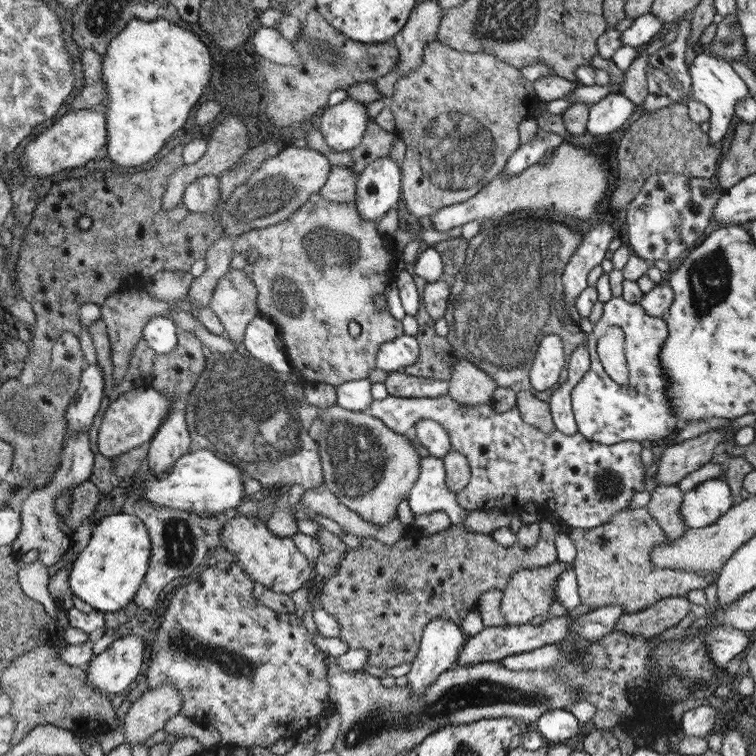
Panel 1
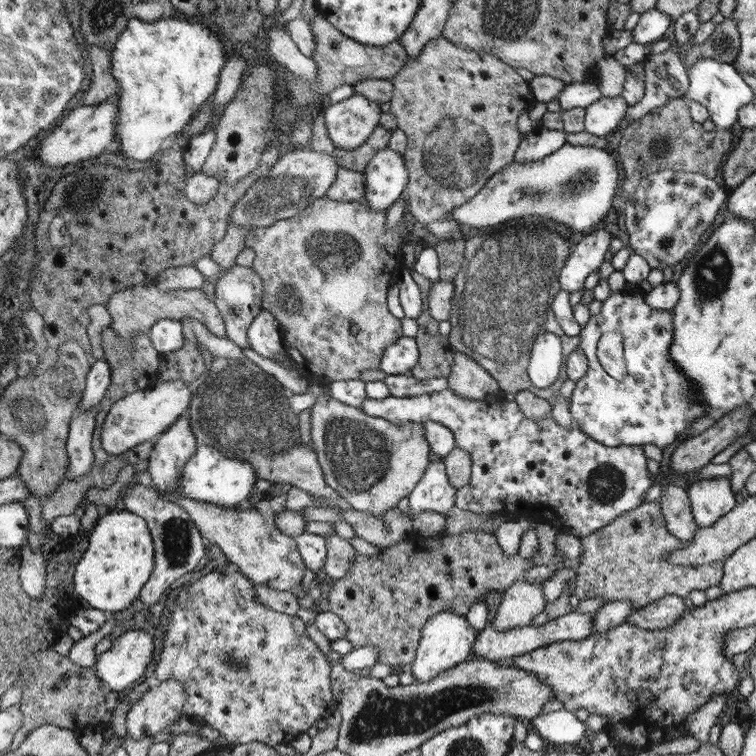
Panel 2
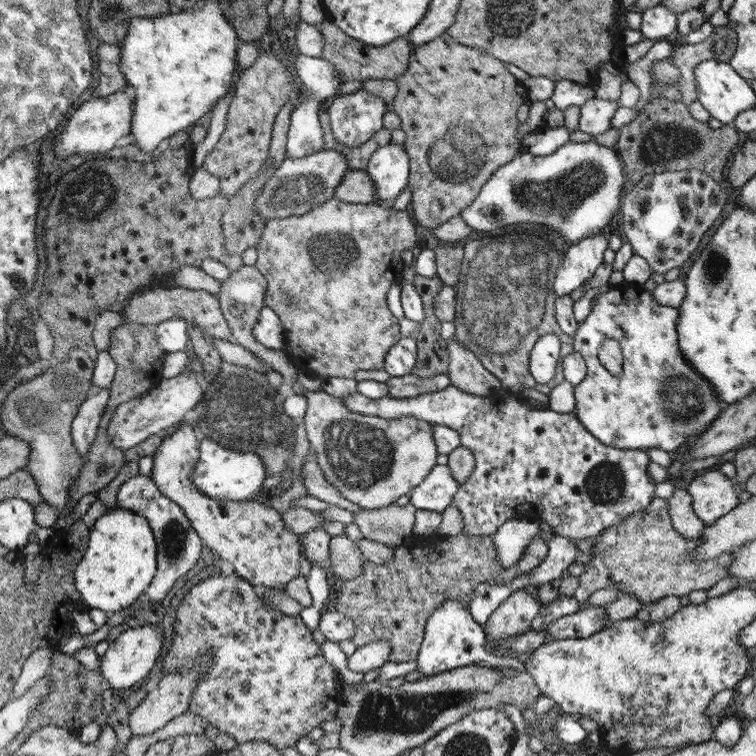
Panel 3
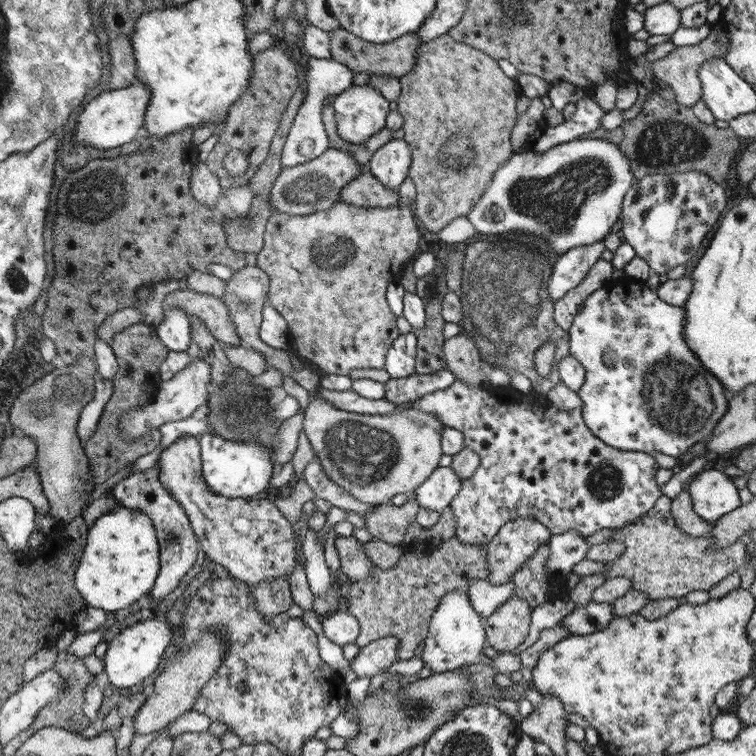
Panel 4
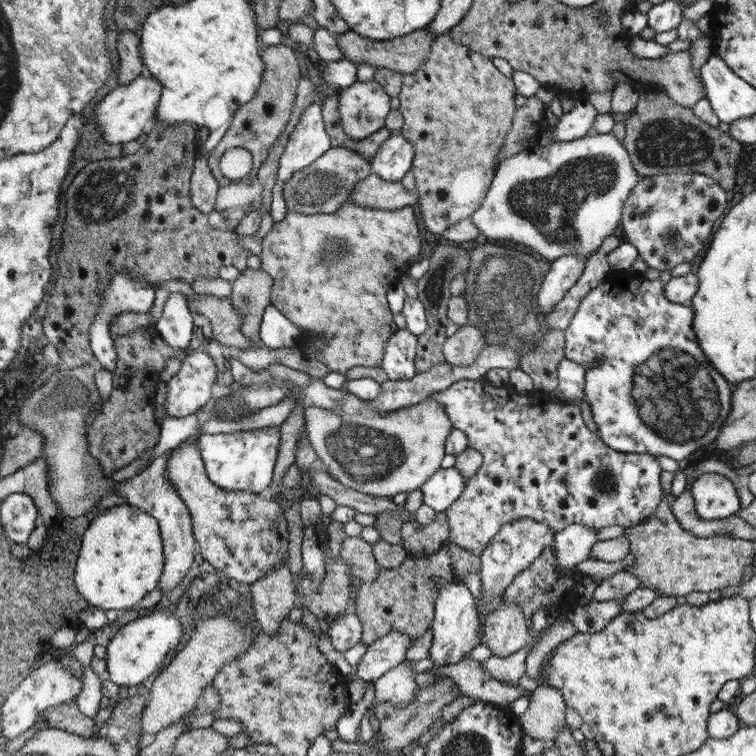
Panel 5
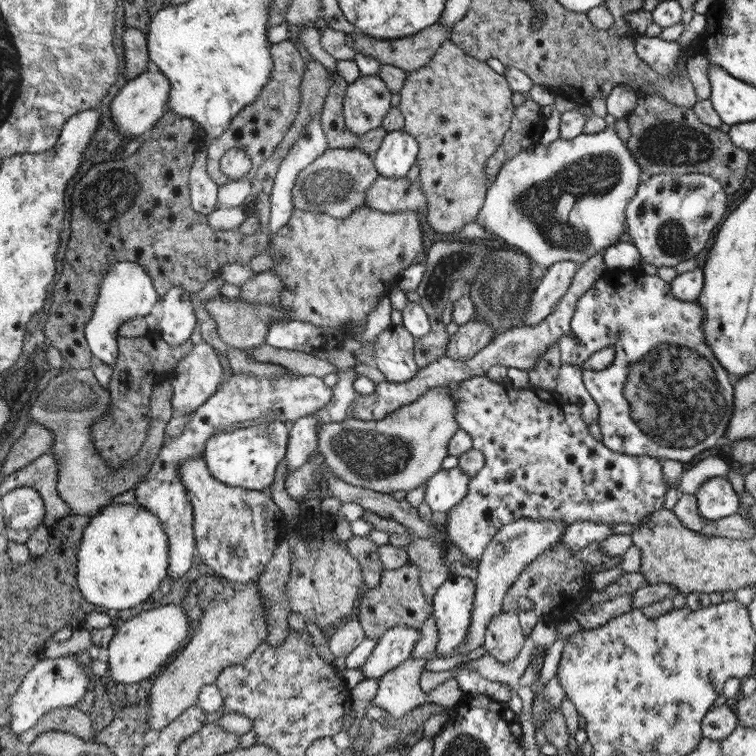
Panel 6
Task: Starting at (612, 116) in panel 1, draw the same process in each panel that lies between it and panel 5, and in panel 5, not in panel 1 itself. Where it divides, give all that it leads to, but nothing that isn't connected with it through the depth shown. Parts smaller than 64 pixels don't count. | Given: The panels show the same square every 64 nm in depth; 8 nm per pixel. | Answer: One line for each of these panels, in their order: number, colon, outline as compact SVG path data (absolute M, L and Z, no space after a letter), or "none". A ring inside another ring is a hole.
2: M599 98L591 102L585 110L585 130L589 136L607 136L613 132L627 112L625 98Z
3: M587 100L579 106L579 126L577 130L585 134L585 138L605 132L611 124L611 118L615 110L619 108L619 102L605 102L605 100Z
4: M583 96L575 102L575 112L569 118L563 118L561 124L535 132L531 140L535 140L535 148L539 152L545 152L557 144L567 144L573 140L579 140L601 126L601 118L605 116L605 110L599 108L589 96Z
5: M575 100L575 108L569 110L567 114L563 114L555 126L555 132L553 132L553 142L555 140L575 140L575 138L581 138L585 134L589 134L589 128L595 120L597 112L595 108L587 102L587 100Z

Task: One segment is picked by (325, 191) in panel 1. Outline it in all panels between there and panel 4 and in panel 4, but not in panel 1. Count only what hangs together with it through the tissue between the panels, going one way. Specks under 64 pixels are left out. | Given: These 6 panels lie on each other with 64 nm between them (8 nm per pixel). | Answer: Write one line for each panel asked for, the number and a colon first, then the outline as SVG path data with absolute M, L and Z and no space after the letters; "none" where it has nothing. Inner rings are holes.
2: M339 168L339 174L333 186L327 192L327 198L339 202L361 202L367 204L367 178L363 172L355 172L349 168Z
3: M351 170L343 176L339 188L335 188L335 200L343 204L363 204L363 206L385 206L387 202L377 196L375 182L365 170Z
4: M365 172L341 190L341 202L355 208L399 208L399 188L387 188L379 178Z

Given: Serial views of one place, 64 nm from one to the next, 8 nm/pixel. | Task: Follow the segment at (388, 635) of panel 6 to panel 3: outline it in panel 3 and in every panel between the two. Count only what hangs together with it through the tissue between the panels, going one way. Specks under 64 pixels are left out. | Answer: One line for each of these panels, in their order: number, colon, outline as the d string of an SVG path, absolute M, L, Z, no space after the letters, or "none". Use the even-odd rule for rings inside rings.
3: M377 640L377 642L371 642L371 644L365 644L365 646L357 648L347 658L347 666L353 672L367 674L369 670L381 668L389 660L391 660L391 644L389 644L389 640Z
4: M393 634L373 640L371 644L361 648L361 652L351 662L351 668L357 674L357 678L371 680L373 676L385 672L393 662L399 662L399 648L399 638L395 638Z
5: M391 630L387 636L381 636L369 644L361 662L355 666L357 678L363 682L375 682L391 668L405 662L405 652L409 650L413 638L405 632Z

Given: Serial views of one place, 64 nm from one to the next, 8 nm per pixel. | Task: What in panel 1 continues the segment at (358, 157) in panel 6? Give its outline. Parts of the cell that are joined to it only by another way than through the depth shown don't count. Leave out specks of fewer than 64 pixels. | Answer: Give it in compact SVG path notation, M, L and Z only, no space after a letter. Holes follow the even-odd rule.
M285 148L277 156L269 156L259 170L249 174L247 184L239 186L229 198L225 210L221 212L223 236L227 234L245 234L249 230L261 230L273 224L279 224L293 216L311 196L319 194L331 176L333 164L327 156L313 152L309 148Z

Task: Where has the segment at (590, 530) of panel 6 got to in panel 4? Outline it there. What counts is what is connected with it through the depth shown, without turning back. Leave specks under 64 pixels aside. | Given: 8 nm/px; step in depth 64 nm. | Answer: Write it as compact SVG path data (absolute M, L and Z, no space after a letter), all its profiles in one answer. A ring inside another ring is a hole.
M571 528L567 532L551 536L547 548L549 548L549 560L547 560L549 574L561 578L567 576L577 562L585 560L589 542L587 538L581 536L579 530Z

